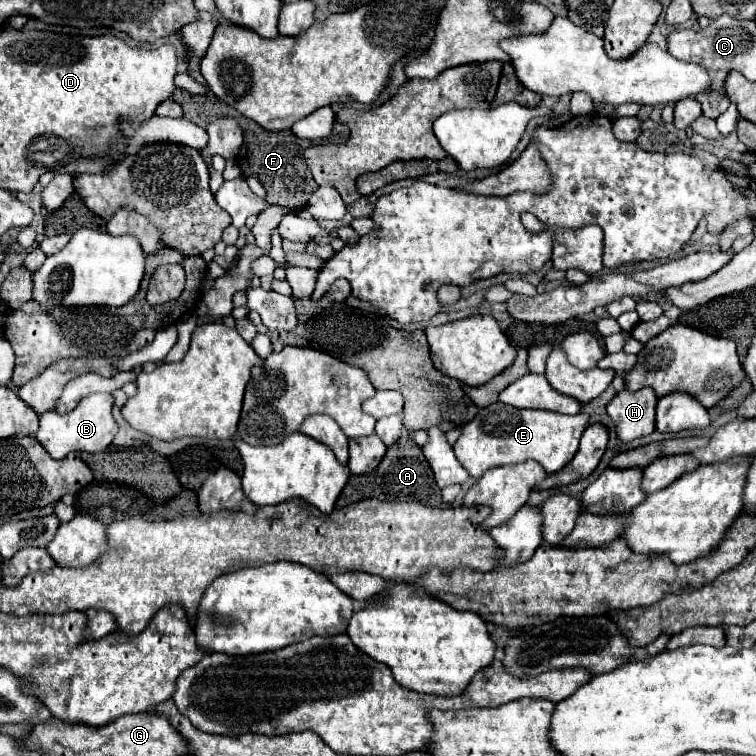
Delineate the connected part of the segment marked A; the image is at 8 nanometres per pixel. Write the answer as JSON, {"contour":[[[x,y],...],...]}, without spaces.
{"contour":[[[401,436],[393,446],[387,448],[385,460],[379,464],[379,468],[373,474],[363,476],[349,476],[349,484],[343,488],[335,508],[343,508],[351,502],[359,502],[365,498],[377,498],[377,500],[417,500],[431,508],[445,508],[447,504],[441,500],[441,490],[433,480],[431,466],[427,464],[421,448],[409,438]]]}

